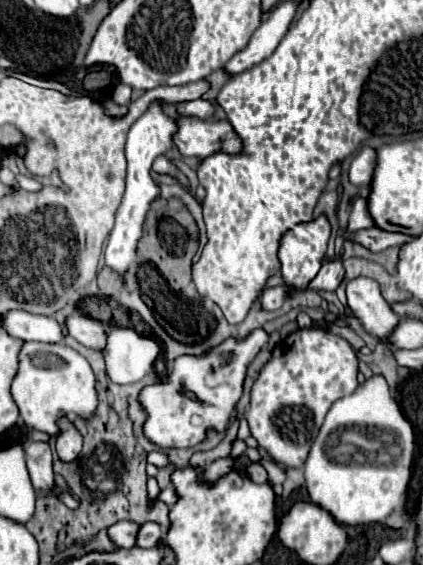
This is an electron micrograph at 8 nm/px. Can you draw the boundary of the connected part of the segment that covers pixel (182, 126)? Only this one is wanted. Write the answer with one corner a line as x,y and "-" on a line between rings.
178,119
178,133
174,145
186,157
206,159
214,151
226,151
226,155
238,155
242,151
242,139
228,121
200,121

